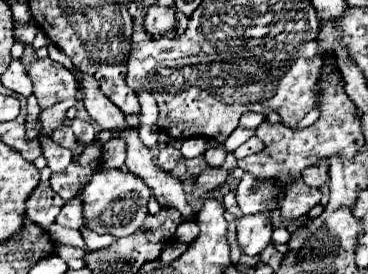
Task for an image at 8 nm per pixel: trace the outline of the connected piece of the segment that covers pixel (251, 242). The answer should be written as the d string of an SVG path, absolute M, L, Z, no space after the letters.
M270 211L246 215L238 221L238 245L242 255L258 255L264 251L264 247L270 245L272 237L272 223L270 223Z

